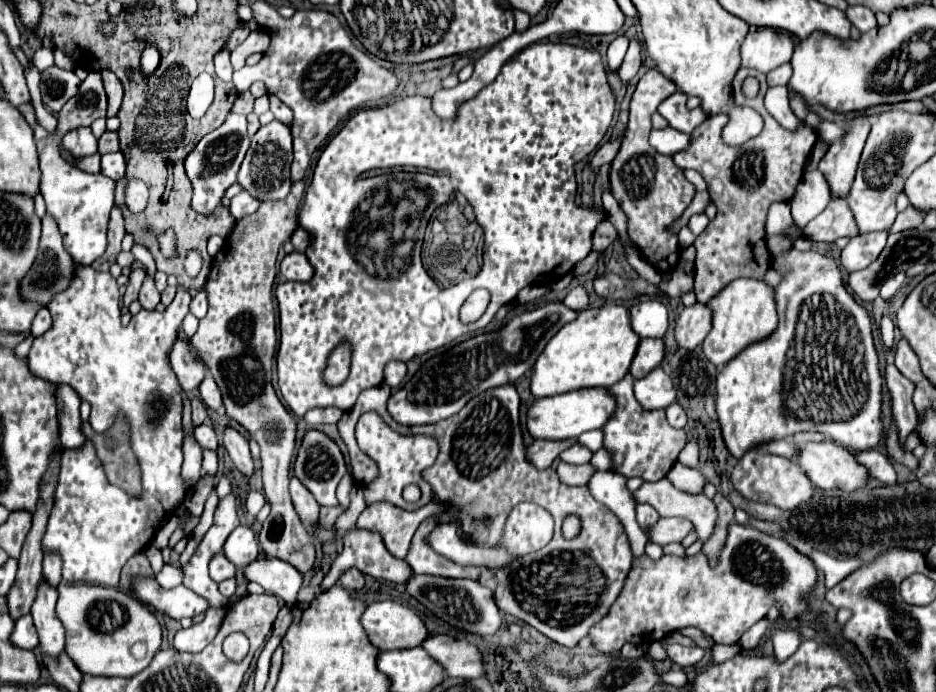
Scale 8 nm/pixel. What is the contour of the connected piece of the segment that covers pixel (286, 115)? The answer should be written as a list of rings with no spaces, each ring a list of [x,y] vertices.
[[[269,96],[269,100],[271,100],[271,112],[273,112],[273,116],[279,122],[283,122],[285,126],[291,126],[293,124],[293,112],[285,104],[281,104],[281,100],[277,100],[275,96]]]

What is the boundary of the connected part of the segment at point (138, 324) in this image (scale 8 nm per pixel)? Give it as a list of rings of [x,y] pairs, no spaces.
[[[81,266],[81,272],[77,272],[77,278],[73,278],[73,284],[67,288],[67,292],[61,292],[61,296],[55,296],[53,304],[49,304],[49,312],[51,312],[51,318],[53,318],[53,326],[51,330],[47,330],[43,336],[37,336],[33,340],[33,346],[31,346],[31,352],[29,352],[29,368],[33,370],[33,374],[39,374],[39,376],[45,376],[47,380],[51,382],[63,382],[67,386],[71,386],[79,398],[83,402],[89,402],[91,404],[91,416],[89,416],[89,424],[93,426],[95,432],[103,434],[107,432],[115,420],[119,416],[127,418],[129,422],[129,444],[131,444],[131,450],[141,466],[141,478],[143,478],[143,494],[141,498],[131,498],[127,494],[121,494],[121,488],[117,486],[111,486],[107,482],[107,476],[103,472],[103,466],[99,462],[99,458],[95,456],[95,452],[85,452],[83,450],[65,450],[63,452],[63,458],[61,458],[61,472],[59,472],[59,480],[57,480],[57,488],[55,488],[55,502],[53,502],[53,510],[51,510],[51,518],[49,518],[49,524],[47,524],[47,530],[45,530],[45,536],[41,540],[41,550],[43,552],[51,552],[51,554],[59,554],[61,560],[63,560],[63,580],[67,580],[69,584],[75,584],[75,582],[85,582],[85,584],[101,584],[101,586],[117,586],[119,584],[119,574],[121,574],[121,568],[125,566],[125,562],[139,550],[143,550],[149,540],[153,538],[155,530],[167,520],[165,516],[171,514],[175,510],[175,506],[181,502],[181,498],[185,496],[185,484],[181,480],[181,464],[183,464],[183,430],[181,430],[181,412],[183,412],[183,398],[181,398],[181,384],[171,368],[171,362],[169,362],[169,352],[175,344],[175,338],[177,338],[177,330],[185,318],[185,314],[189,312],[189,302],[191,302],[191,294],[185,290],[185,288],[177,288],[177,296],[175,300],[163,310],[158,312],[157,310],[141,309],[139,314],[133,316],[131,324],[129,326],[123,326],[121,324],[121,306],[120,306],[121,294],[119,286],[115,282],[115,278],[109,274],[109,272],[95,272],[91,266]]]

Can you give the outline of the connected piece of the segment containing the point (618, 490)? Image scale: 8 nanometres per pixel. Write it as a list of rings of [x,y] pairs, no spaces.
[[[609,470],[609,472],[597,472],[593,474],[593,478],[589,480],[589,490],[593,494],[595,500],[599,500],[601,504],[605,504],[625,526],[625,532],[631,540],[631,550],[633,550],[633,558],[639,560],[645,552],[645,544],[647,544],[647,536],[641,532],[637,520],[635,520],[635,498],[627,488],[627,478]]]

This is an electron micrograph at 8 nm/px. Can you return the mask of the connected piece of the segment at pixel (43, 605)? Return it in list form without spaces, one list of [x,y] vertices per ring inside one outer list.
[[[41,582],[35,604],[31,608],[31,616],[35,620],[35,628],[39,634],[41,652],[57,660],[65,652],[65,628],[55,614],[55,602],[57,602],[57,590],[47,588]]]

